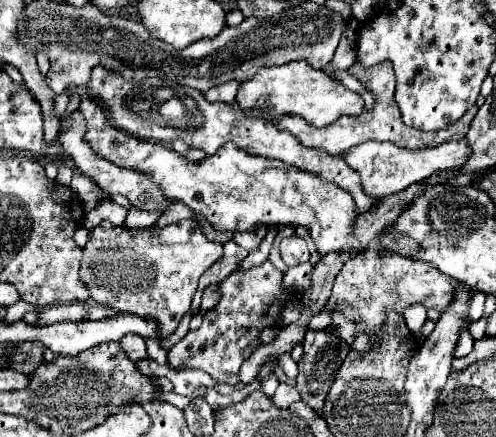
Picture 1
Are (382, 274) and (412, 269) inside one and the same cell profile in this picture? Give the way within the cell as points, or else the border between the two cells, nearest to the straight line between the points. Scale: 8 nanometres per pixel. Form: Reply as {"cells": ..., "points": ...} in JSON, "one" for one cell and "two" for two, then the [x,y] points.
{"cells":"one","points":[[397,265]]}

